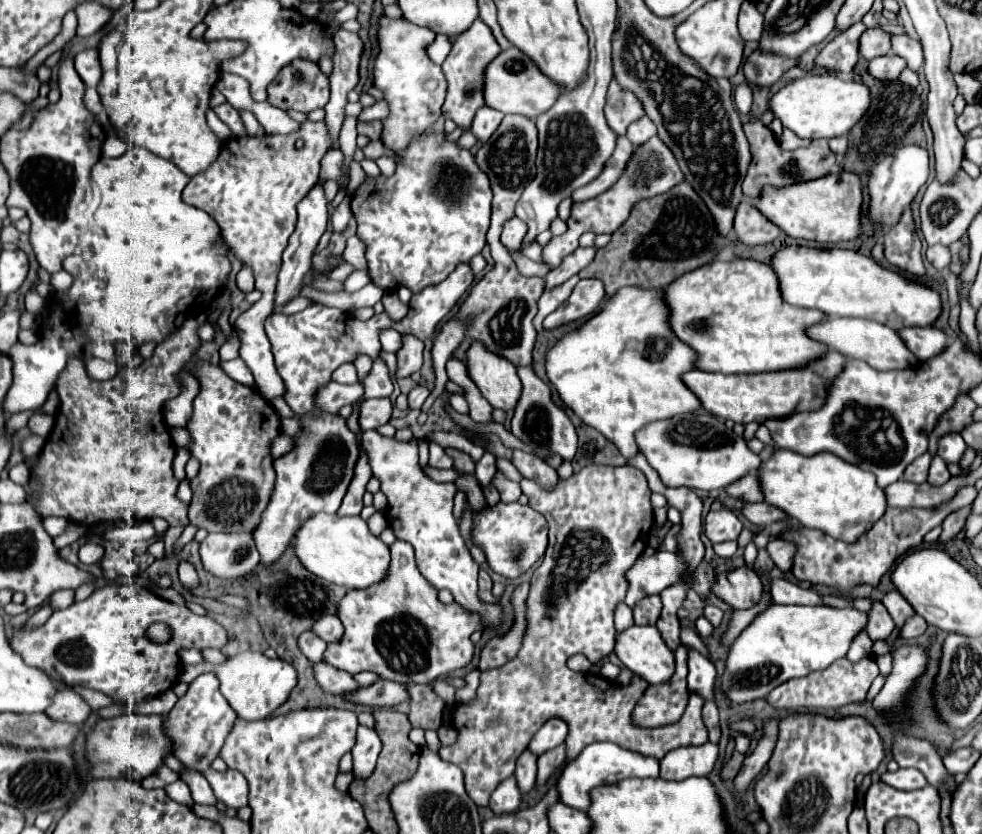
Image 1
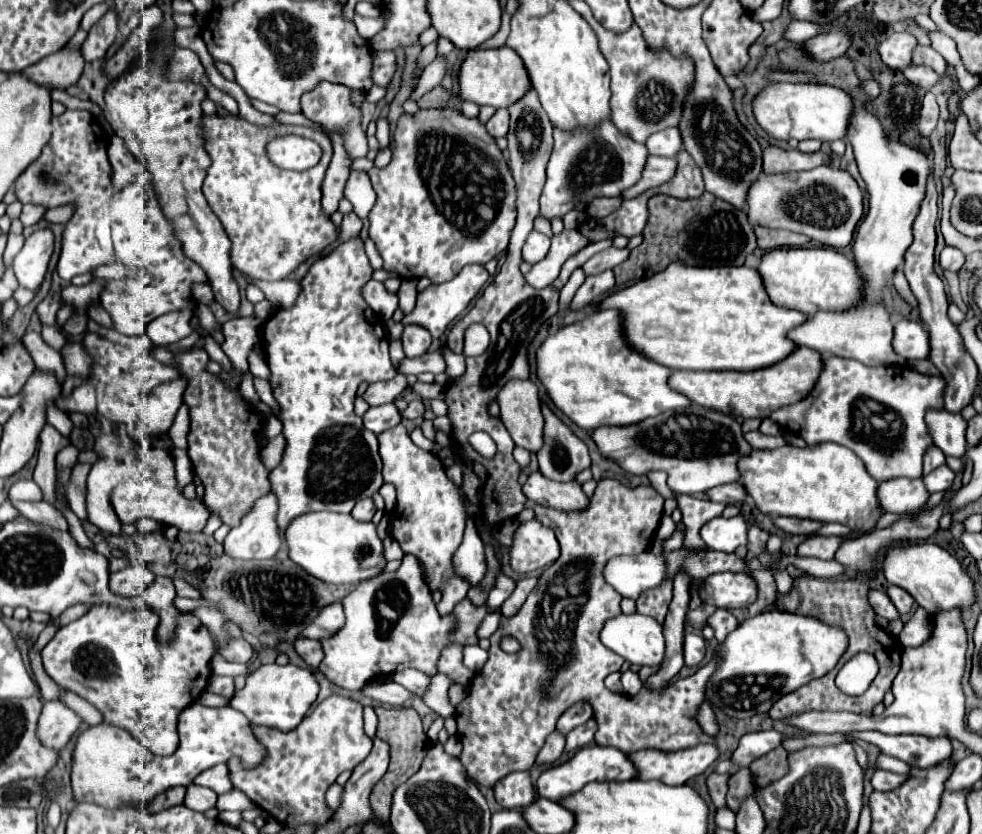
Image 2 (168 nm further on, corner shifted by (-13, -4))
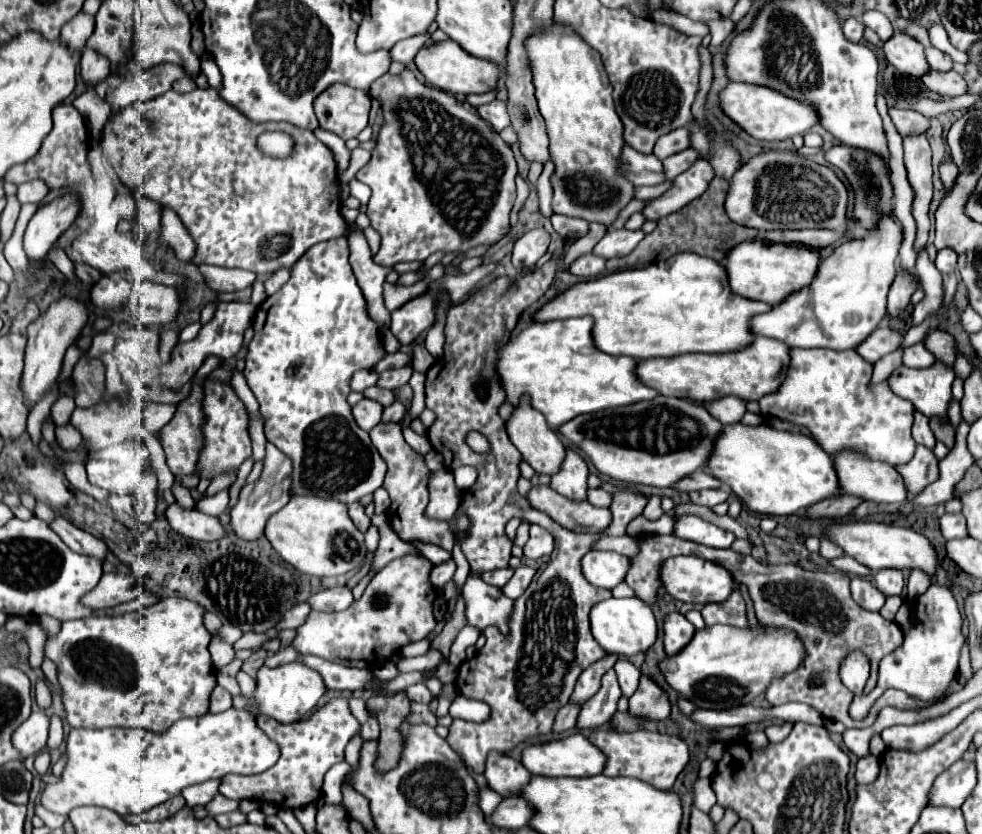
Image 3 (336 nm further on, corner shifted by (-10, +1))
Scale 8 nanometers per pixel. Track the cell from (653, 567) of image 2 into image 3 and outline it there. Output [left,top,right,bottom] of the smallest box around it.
[582,552,628,588]

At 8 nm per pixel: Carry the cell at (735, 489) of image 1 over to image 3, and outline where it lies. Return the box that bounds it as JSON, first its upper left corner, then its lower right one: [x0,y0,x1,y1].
[672,470,722,492]

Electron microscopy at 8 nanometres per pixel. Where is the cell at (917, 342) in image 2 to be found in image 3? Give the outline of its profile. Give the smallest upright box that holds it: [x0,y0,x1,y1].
[856,328,902,364]

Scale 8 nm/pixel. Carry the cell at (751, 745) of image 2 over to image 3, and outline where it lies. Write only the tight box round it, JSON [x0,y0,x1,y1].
[764,722,794,742]

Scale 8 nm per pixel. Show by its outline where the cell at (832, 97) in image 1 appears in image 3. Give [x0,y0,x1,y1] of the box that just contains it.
[718,82,818,142]

